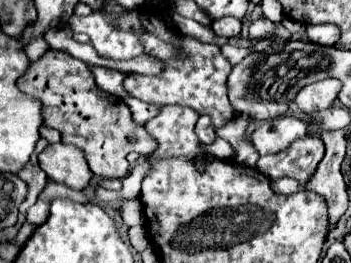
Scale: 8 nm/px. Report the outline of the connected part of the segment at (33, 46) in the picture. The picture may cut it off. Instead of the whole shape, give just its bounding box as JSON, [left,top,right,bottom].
[25,33,49,61]

